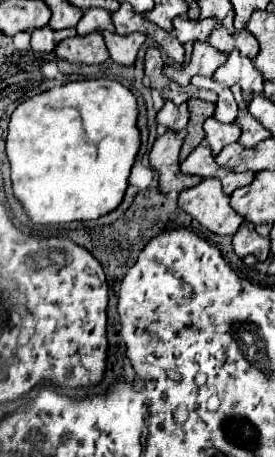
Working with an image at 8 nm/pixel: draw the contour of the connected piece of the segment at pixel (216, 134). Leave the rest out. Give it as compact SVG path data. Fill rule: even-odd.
M205 120L203 124L203 130L205 130L205 144L211 148L211 152L217 156L217 152L221 152L223 146L231 144L231 142L237 142L237 136L239 136L239 128L233 124L221 124L217 120Z

